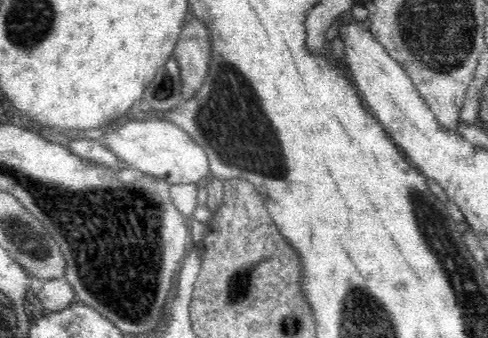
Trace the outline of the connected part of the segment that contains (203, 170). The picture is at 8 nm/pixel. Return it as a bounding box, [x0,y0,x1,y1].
[98,119,210,185]

